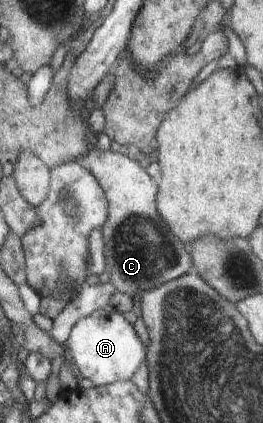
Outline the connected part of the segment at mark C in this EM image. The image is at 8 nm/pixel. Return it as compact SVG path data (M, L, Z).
M96 146L76 158L76 162L95 174L100 186L107 191L110 212L107 221L101 228L103 268L110 275L109 282L116 291L134 297L136 294L155 289L157 286L193 271L188 246L185 246L171 230L168 230L166 221L163 220L159 210L156 210L156 192L159 192L159 188L156 186L156 182L146 174L146 170L142 172L142 168L134 160L122 156L122 153L114 152L111 149L102 150Z

